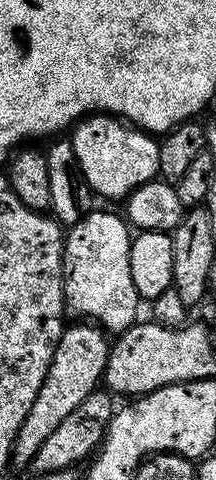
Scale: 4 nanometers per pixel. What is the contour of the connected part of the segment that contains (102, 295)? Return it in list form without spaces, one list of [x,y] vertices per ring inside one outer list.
[[[102,210],[88,212],[77,223],[70,225],[63,241],[63,299],[66,311],[76,312],[79,315],[76,317],[86,318],[111,334],[121,333],[136,323],[138,316],[135,315],[139,312],[139,304],[141,305],[137,286],[133,286],[133,273],[129,270],[133,232],[128,221],[120,213],[119,216],[115,212]]]

